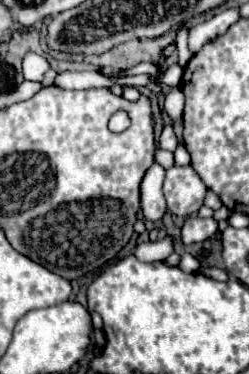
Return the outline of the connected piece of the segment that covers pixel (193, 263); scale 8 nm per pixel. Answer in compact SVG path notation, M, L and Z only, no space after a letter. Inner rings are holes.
M183 254L183 256L181 256L179 268L181 268L183 272L197 272L199 266L201 266L199 258L195 258L195 256L191 256L191 254Z

